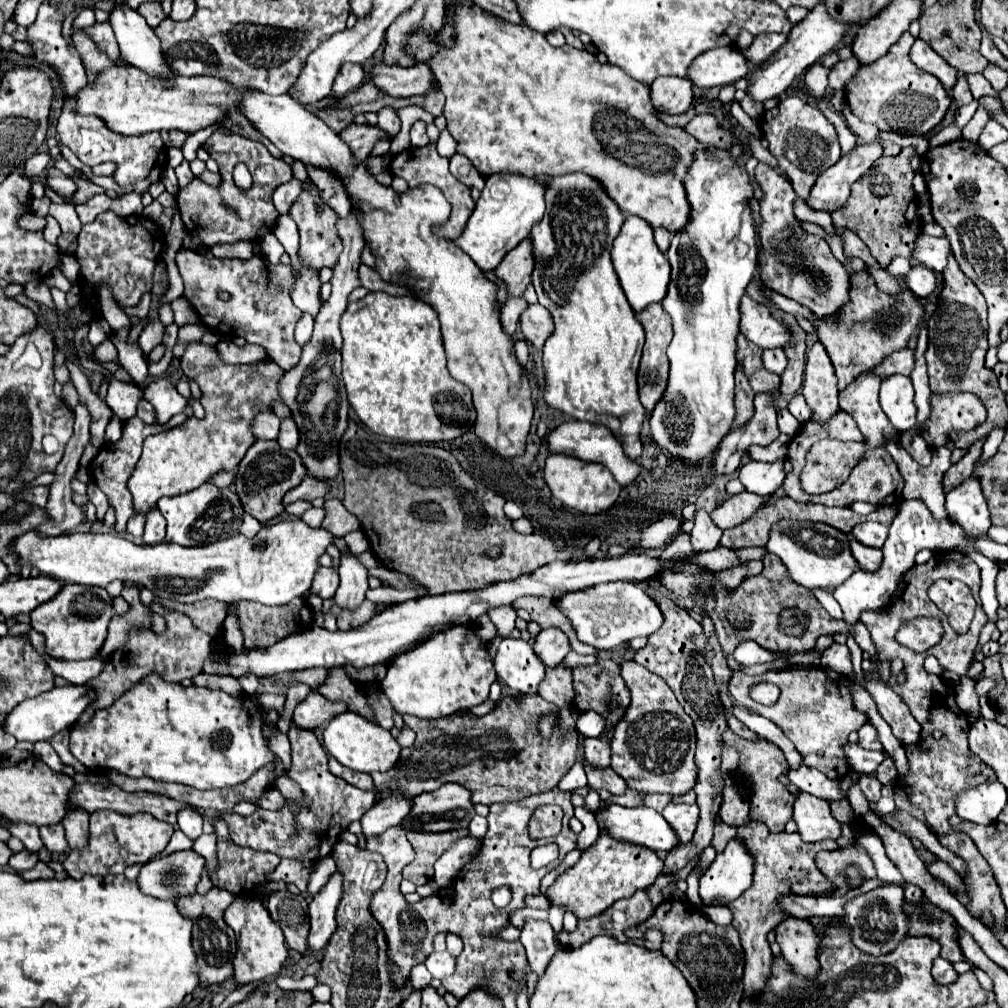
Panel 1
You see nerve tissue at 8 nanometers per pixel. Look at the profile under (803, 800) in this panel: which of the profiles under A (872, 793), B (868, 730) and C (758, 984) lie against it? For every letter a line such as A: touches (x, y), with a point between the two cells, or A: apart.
A: apart
B: apart
C: touches (813, 842)

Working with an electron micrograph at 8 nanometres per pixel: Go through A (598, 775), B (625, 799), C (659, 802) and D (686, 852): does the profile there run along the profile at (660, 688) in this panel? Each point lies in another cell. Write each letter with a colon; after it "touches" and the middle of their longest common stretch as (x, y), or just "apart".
A: touches (619, 775)
B: touches (635, 790)
C: touches (658, 793)
D: touches (682, 709)

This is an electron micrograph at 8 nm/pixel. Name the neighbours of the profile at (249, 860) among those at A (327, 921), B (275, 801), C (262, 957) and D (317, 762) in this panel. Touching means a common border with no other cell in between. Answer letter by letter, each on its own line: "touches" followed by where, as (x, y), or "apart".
A: apart
B: apart
C: touches (243, 893)
D: touches (244, 846)

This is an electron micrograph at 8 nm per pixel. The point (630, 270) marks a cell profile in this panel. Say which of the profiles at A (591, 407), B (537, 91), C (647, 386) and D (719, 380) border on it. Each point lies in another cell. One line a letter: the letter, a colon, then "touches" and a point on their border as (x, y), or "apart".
A: touches (616, 272)
B: touches (642, 219)
C: touches (648, 306)
D: touches (670, 276)

